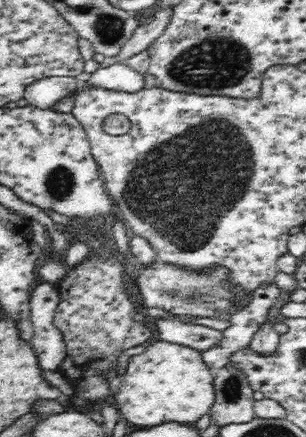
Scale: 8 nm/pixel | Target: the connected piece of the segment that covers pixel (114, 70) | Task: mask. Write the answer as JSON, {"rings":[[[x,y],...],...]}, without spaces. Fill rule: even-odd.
{"rings":[[[126,62],[99,67],[85,84],[88,87],[102,87],[120,92],[138,92],[144,89],[144,75]]]}

